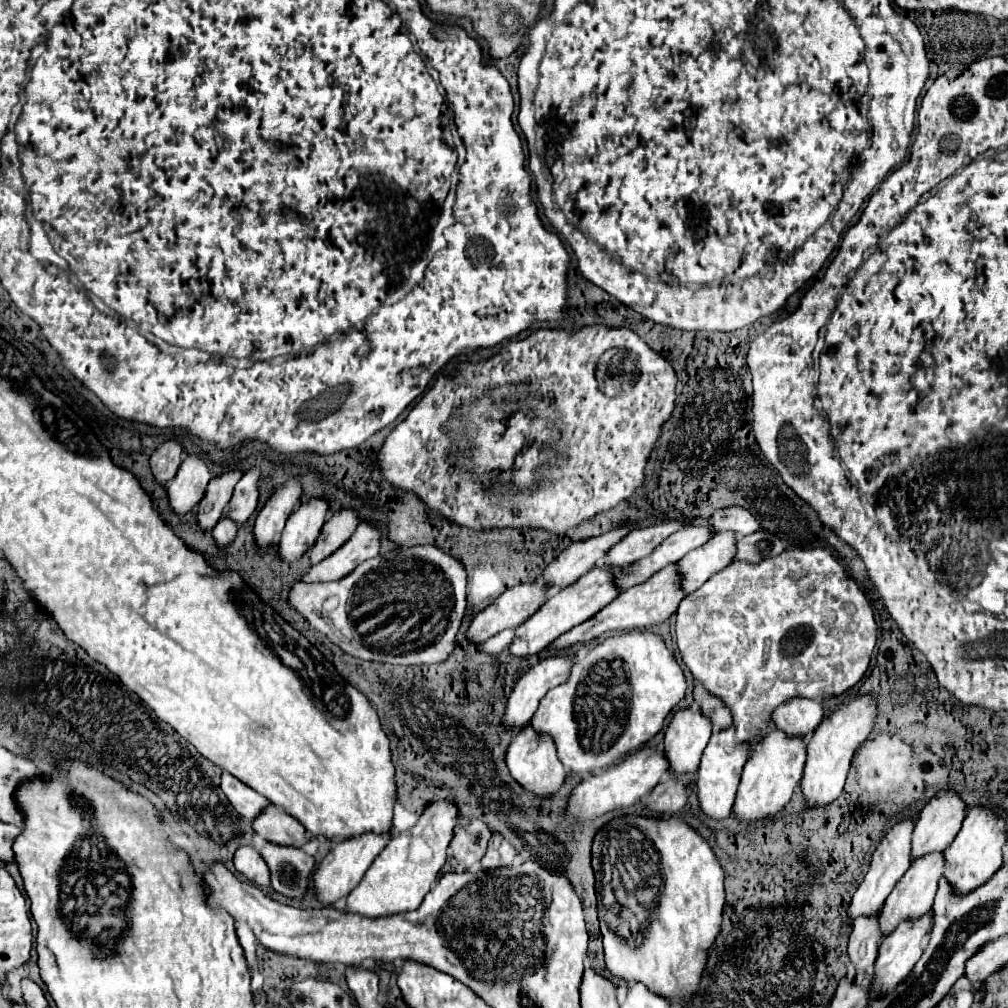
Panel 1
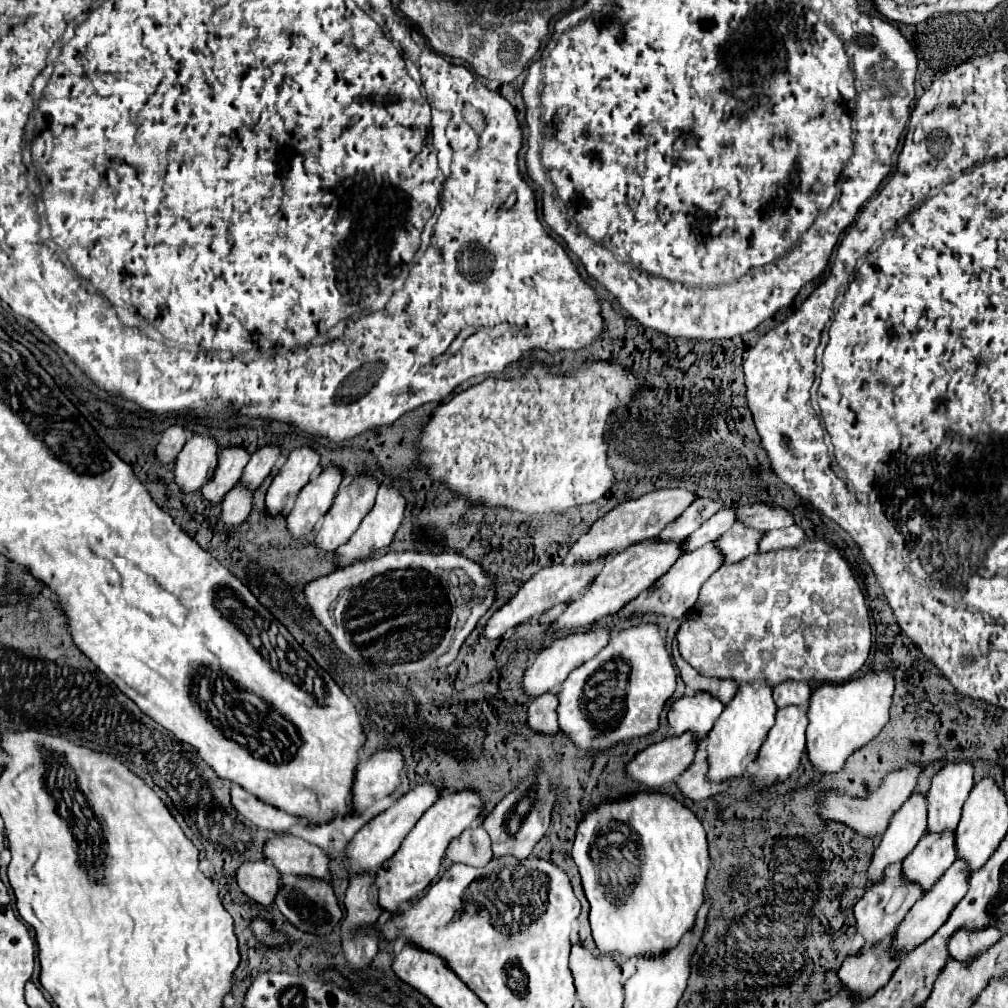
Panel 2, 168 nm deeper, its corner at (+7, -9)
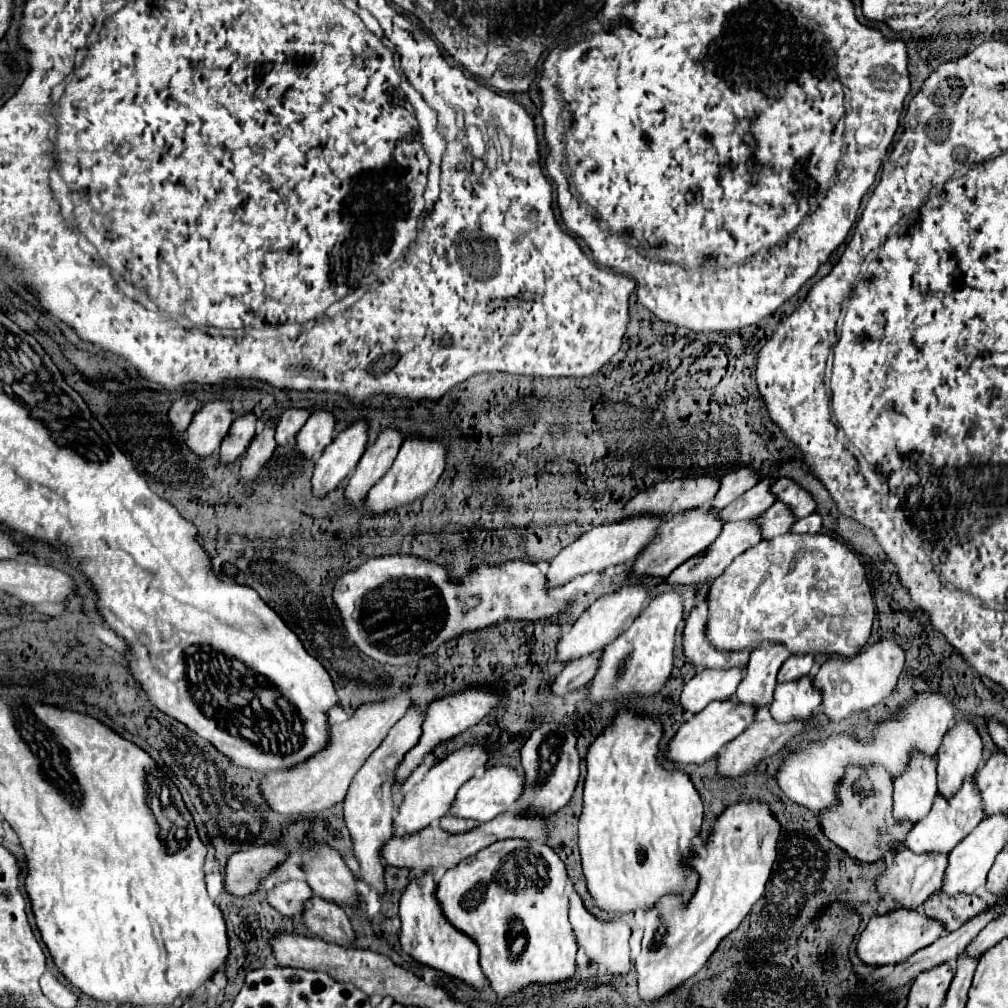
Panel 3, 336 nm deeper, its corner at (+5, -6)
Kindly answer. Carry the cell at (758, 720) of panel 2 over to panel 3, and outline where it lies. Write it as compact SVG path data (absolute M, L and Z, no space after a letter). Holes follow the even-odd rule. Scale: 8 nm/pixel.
M782 645L754 649L734 699L740 705L754 707L754 711L760 711L760 707L770 707L776 689L776 675L788 657L790 653Z

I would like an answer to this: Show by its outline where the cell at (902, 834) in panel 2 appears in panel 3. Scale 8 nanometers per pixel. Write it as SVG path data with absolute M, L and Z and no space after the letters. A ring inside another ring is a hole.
M914 753L906 771L894 779L894 819L918 823L932 809L936 793L936 761Z

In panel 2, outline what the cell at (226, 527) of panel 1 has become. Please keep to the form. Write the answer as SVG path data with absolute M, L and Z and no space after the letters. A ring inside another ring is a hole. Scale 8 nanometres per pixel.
M242 480L224 496L222 500L222 520L226 526L238 526L242 520L248 518L252 510L252 494L254 490L248 490Z

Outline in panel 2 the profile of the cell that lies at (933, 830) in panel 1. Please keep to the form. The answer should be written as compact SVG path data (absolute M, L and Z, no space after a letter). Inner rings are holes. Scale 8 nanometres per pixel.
M968 760L946 762L928 790L928 832L956 830L962 804L974 786L974 766Z

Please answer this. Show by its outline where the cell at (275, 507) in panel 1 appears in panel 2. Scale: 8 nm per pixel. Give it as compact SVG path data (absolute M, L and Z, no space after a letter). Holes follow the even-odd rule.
M310 446L294 448L288 454L286 464L280 468L266 494L266 506L270 514L290 512L292 500L302 490L302 486L310 482L312 474L318 470L318 462L320 462L320 454Z

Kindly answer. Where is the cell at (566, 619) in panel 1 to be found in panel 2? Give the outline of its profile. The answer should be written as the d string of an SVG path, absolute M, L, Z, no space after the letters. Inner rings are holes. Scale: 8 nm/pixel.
M648 540L648 542L638 542L638 544L628 546L626 550L618 552L616 556L606 560L604 568L594 578L594 584L590 586L590 590L582 598L574 600L566 608L566 612L558 620L554 620L552 630L556 630L556 628L586 628L586 626L602 620L604 616L618 612L630 600L634 600L640 592L648 590L662 574L666 574L680 556L682 556L682 544L676 544L676 542Z

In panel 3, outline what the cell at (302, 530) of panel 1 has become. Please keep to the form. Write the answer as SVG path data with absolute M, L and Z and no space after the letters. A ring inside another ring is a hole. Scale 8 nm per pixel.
M358 421L350 429L338 433L338 437L324 449L316 461L312 475L312 495L326 497L334 491L342 479L346 479L360 461L366 447L366 423Z

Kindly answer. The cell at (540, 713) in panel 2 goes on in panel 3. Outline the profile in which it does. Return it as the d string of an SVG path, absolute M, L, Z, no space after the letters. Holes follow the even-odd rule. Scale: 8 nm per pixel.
M596 653L596 655L588 655L588 657L582 657L582 659L576 659L576 661L568 663L564 667L564 671L560 675L556 675L556 679L550 687L552 695L564 697L564 695L584 687L592 679L592 675L598 667L598 657L600 655Z

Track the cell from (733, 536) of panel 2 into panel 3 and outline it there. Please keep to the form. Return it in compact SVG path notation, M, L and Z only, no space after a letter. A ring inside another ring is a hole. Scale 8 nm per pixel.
M774 503L772 507L768 507L768 511L764 511L764 515L758 515L756 525L760 527L762 539L774 539L778 535L788 533L790 525L796 521L790 513L788 507L784 507L784 503Z

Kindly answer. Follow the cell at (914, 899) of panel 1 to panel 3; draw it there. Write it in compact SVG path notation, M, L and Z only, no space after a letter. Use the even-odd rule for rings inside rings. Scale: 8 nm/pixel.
M966 779L960 791L952 799L936 795L932 811L912 827L904 843L912 853L948 853L952 851L952 847L956 847L956 843L960 843L960 839L964 839L982 821L982 817L984 815L976 785L972 779Z

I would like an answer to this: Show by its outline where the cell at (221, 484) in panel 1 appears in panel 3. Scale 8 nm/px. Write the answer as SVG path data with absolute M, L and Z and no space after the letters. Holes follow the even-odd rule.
M246 413L234 419L228 435L224 437L224 443L220 445L220 463L230 465L236 459L240 459L242 453L248 449L248 443L254 439L254 431L256 431L254 413Z

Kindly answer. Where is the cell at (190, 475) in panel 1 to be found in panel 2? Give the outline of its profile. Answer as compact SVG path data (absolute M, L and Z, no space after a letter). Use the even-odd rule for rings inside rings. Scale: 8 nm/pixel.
M192 434L174 462L176 482L184 492L200 490L218 464L218 442L208 434Z

